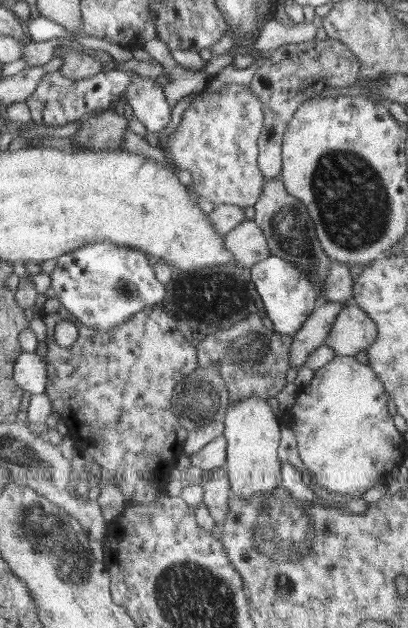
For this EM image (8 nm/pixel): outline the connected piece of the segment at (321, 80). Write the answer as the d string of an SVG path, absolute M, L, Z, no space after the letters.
M312 38L302 43L283 43L276 49L269 50L268 59L282 61L264 61L253 74L249 87L264 103L264 130L259 138L258 163L266 179L280 176L282 171L282 135L286 124L294 111L309 98L330 87L349 87L359 82L359 66L356 55L346 49L336 39Z

